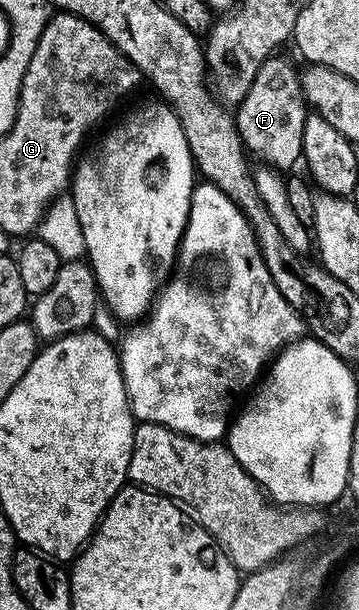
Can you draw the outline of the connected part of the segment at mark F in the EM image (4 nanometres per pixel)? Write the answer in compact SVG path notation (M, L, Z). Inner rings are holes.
M272 55L262 63L246 97L235 109L237 130L246 150L254 158L262 157L266 166L278 171L289 171L285 169L302 160L306 116L307 102L301 90L298 66L279 55Z

